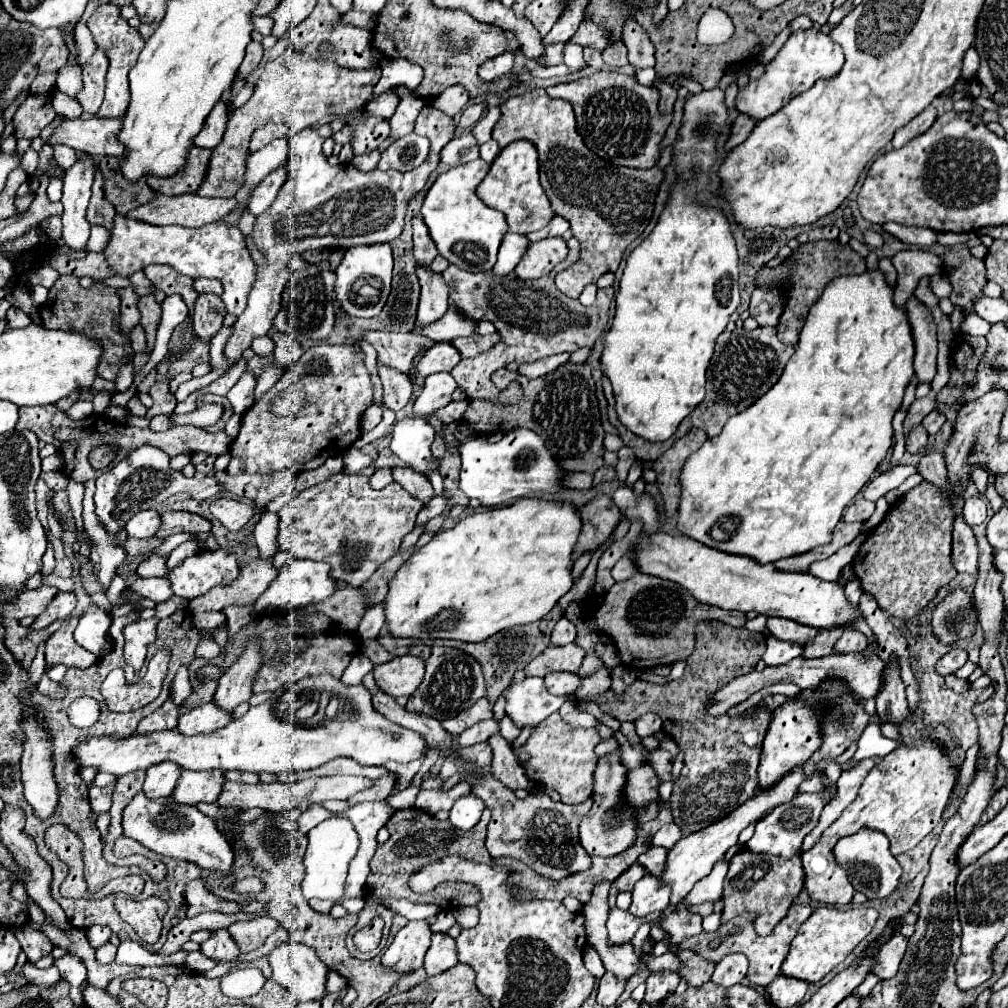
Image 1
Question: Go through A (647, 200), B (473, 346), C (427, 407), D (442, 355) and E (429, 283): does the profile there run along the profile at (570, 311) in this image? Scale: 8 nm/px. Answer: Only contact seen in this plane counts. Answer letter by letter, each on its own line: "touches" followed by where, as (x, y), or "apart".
A: touches (561, 291)
B: touches (486, 350)
C: touches (453, 379)
D: touches (455, 365)
E: touches (447, 286)

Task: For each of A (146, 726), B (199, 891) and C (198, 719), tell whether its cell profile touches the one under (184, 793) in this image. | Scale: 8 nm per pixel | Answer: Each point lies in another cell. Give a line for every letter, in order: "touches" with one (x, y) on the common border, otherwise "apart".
A: apart
B: apart
C: apart

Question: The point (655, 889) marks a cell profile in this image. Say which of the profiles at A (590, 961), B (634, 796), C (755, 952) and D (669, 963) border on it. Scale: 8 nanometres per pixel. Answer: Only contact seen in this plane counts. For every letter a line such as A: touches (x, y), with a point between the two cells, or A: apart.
A: apart
B: apart
C: apart
D: apart

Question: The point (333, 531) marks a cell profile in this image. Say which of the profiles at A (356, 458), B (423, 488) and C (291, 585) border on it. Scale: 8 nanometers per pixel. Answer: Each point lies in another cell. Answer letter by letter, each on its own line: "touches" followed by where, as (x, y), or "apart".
A: touches (350, 473)
B: touches (409, 493)
C: touches (322, 561)

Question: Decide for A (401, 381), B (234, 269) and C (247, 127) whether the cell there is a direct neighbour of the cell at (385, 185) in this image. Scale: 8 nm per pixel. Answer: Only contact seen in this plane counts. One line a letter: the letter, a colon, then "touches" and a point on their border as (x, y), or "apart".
A: apart
B: touches (248, 293)
C: touches (302, 129)

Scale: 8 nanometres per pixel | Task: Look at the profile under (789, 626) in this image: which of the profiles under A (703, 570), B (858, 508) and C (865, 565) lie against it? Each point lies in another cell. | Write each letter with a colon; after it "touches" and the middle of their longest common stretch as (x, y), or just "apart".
A: touches (796, 621)
B: apart
C: apart

